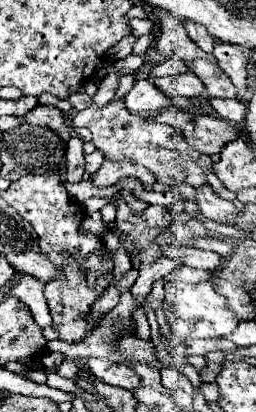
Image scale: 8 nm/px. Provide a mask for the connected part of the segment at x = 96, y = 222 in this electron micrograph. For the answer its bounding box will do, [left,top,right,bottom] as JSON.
[83,211,107,238]

